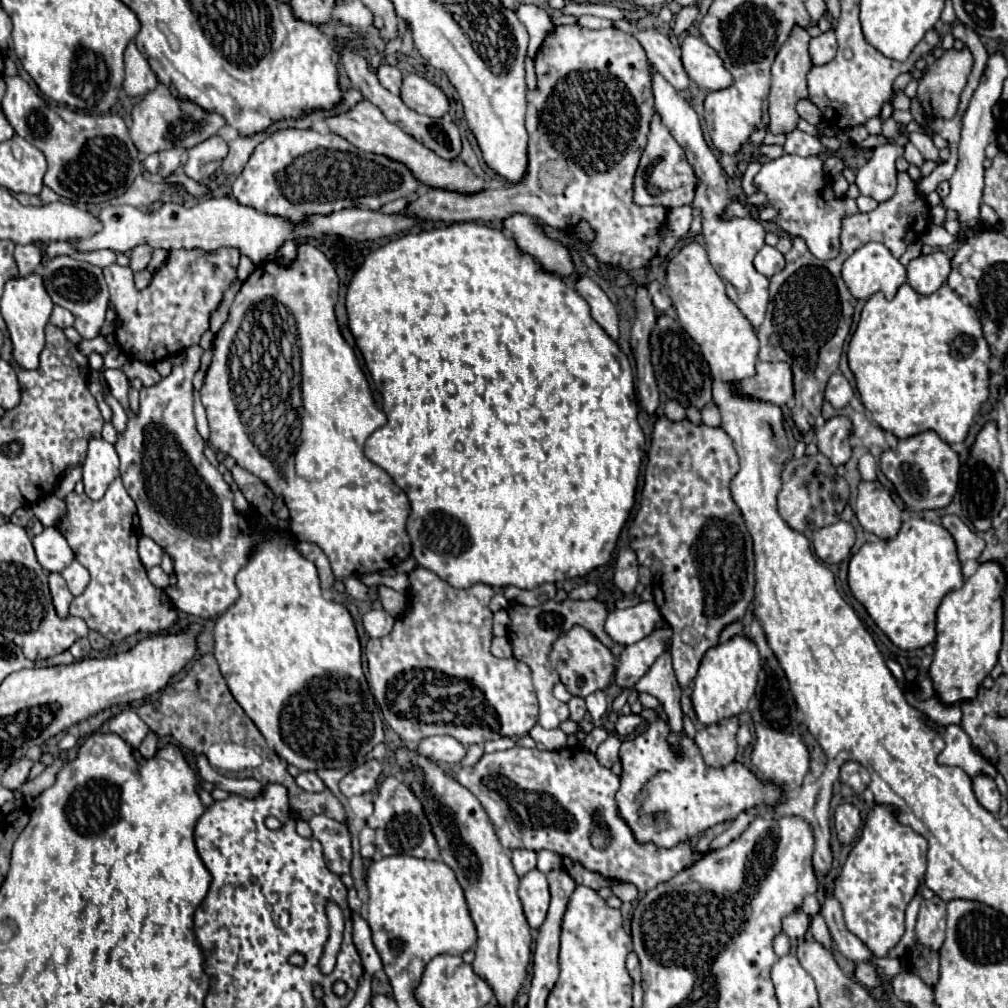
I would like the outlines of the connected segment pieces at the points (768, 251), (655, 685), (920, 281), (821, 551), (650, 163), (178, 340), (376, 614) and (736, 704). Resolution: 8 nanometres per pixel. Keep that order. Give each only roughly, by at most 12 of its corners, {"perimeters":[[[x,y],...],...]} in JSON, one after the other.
{"perimeters":[[[764,245],[754,257],[754,267],[772,277],[784,269],[776,247]],[[670,651],[660,655],[648,673],[614,700],[619,713],[629,695],[654,695],[668,715],[670,743],[682,733],[680,685]],[[942,251],[908,263],[908,285],[930,295],[946,283],[950,259]],[[846,521],[814,533],[816,555],[840,563],[854,545],[854,527]],[[654,115],[636,205],[690,205],[696,175]],[[176,249],[136,289],[104,267],[114,337],[156,363],[196,345],[240,253]],[[368,611],[362,617],[370,637],[392,631],[394,617],[386,611]],[[746,635],[708,649],[694,677],[698,721],[746,711],[762,667]]]}

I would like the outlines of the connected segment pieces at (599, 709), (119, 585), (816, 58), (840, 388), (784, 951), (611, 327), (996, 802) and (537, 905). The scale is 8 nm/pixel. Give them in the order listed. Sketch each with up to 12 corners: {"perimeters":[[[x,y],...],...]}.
{"perimeters":[[[596,691],[586,697],[592,719],[606,713],[606,695]],[[122,479],[66,497],[58,529],[88,569],[70,605],[122,641],[164,633],[176,609],[138,557]],[[834,31],[812,37],[808,45],[814,65],[836,55]],[[840,371],[828,381],[826,399],[836,409],[852,397],[848,379]],[[786,933],[774,939],[774,951],[782,957],[792,951],[792,941]],[[588,275],[574,287],[588,301],[596,323],[616,341],[618,313]],[[988,777],[972,779],[974,795],[986,811],[996,815],[1002,799]],[[528,871],[518,897],[530,927],[546,919],[550,891],[546,875]]]}

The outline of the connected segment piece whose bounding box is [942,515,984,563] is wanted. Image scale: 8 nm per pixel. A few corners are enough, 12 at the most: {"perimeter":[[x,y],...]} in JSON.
{"perimeter":[[946,515],[962,563],[978,559],[984,539],[966,527],[960,517]]}

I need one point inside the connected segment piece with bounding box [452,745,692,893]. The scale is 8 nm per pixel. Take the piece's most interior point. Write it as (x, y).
(536, 799)

